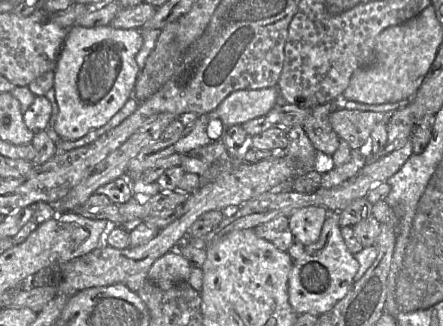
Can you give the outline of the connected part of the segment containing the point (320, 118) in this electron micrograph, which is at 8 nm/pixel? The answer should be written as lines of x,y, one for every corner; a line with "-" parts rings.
338,99
313,107
303,124
305,132
318,153
331,156
339,146
340,138
333,130
329,116
340,104
341,99

